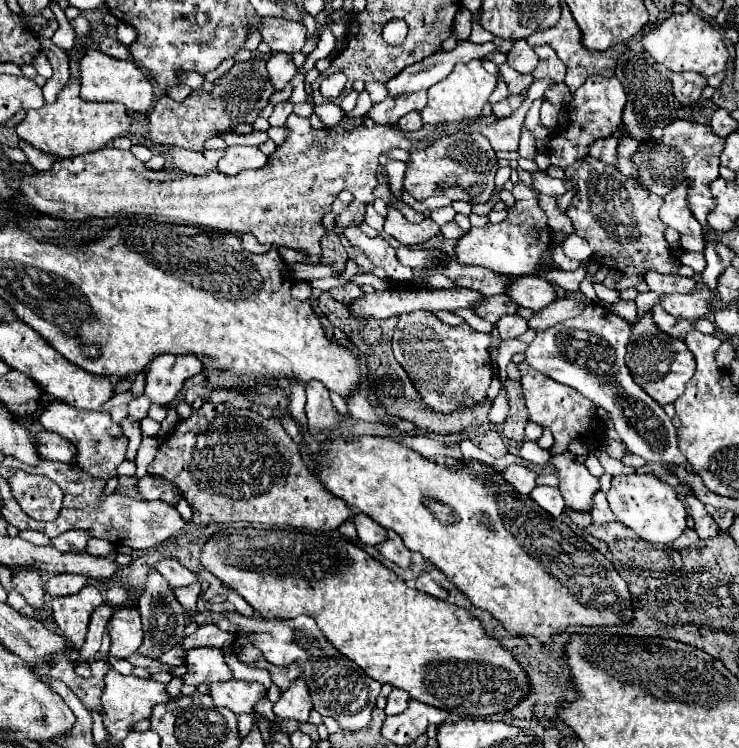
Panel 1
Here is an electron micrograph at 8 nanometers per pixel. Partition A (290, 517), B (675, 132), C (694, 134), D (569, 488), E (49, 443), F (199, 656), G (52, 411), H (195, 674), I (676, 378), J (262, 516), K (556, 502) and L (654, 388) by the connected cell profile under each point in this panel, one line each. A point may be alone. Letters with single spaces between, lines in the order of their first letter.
A J
B C
D
E
F H
G
I L
K

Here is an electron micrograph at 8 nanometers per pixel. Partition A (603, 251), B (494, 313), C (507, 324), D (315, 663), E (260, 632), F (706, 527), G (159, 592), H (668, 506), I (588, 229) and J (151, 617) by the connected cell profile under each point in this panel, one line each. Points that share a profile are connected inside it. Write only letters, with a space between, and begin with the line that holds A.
A I
B
C
D E
F
G J
H

